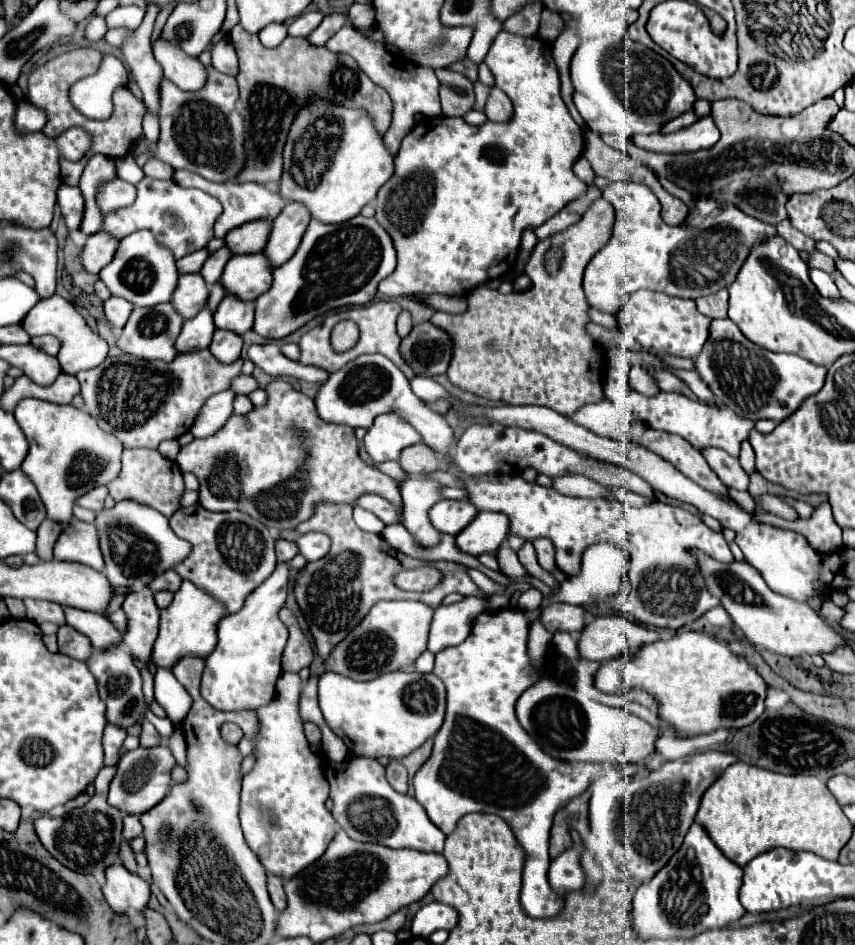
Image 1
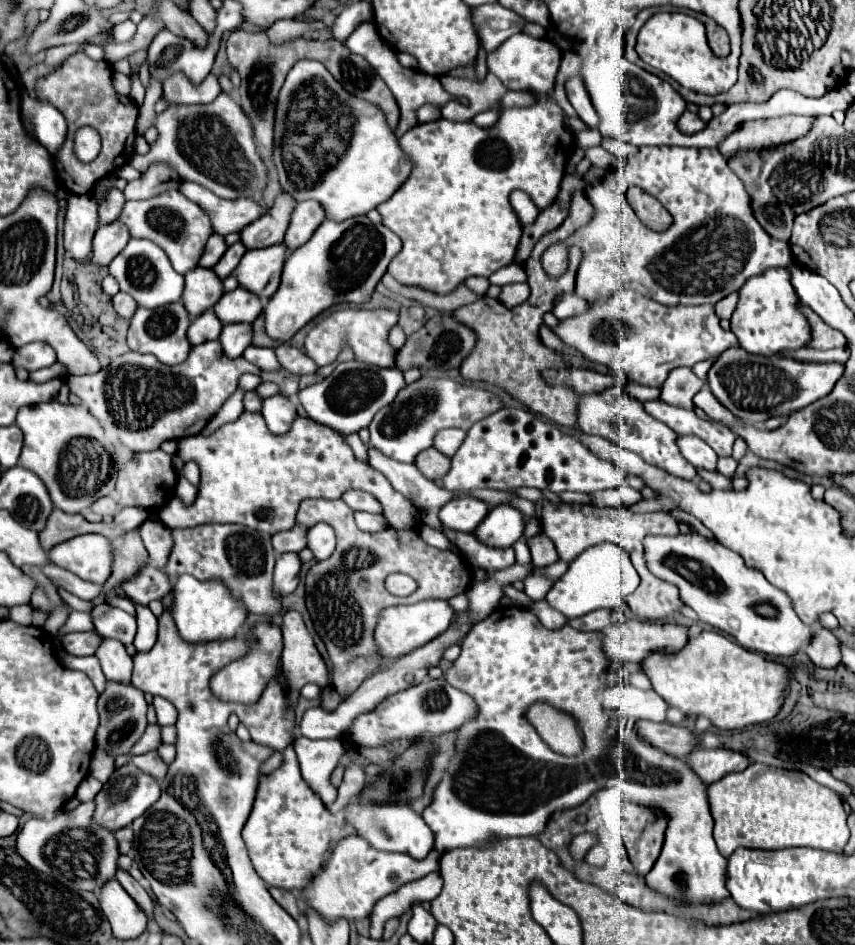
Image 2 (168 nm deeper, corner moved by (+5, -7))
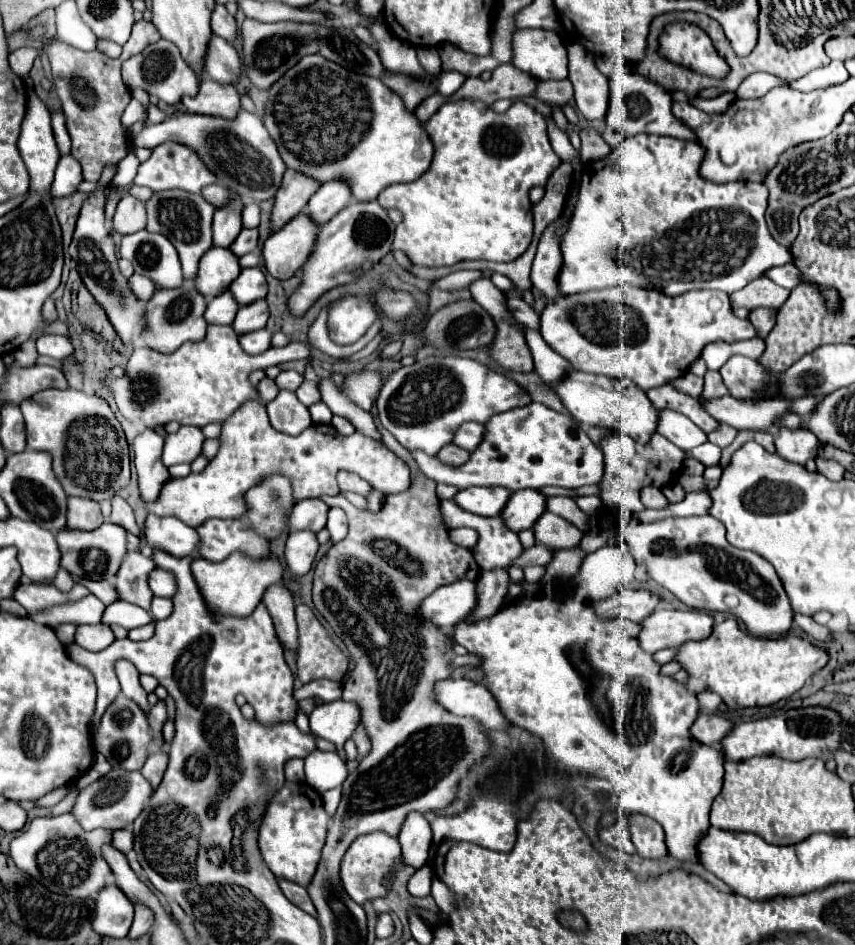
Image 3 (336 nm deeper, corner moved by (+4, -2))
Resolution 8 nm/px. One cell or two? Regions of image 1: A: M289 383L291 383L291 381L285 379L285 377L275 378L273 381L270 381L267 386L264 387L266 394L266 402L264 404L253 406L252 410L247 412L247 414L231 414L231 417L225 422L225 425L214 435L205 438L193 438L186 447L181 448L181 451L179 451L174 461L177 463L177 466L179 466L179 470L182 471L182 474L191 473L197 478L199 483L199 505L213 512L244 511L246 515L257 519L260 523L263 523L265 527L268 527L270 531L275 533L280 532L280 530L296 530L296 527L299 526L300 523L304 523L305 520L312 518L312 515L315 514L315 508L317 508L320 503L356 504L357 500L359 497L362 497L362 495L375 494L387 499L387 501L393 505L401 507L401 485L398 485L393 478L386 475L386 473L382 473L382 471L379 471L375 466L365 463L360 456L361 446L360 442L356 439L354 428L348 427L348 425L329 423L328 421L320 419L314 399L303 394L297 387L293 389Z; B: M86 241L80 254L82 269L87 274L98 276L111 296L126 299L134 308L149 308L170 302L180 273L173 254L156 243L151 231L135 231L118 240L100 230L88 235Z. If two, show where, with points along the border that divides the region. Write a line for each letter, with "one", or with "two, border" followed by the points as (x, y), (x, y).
A: one
B: two, border (119, 240), (112, 258), (98, 275)

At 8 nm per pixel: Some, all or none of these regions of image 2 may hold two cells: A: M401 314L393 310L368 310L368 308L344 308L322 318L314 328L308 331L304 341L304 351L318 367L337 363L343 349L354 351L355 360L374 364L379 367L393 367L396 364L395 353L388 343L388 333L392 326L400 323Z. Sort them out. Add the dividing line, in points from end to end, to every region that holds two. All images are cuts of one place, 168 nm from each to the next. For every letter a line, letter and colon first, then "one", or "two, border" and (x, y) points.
A: one

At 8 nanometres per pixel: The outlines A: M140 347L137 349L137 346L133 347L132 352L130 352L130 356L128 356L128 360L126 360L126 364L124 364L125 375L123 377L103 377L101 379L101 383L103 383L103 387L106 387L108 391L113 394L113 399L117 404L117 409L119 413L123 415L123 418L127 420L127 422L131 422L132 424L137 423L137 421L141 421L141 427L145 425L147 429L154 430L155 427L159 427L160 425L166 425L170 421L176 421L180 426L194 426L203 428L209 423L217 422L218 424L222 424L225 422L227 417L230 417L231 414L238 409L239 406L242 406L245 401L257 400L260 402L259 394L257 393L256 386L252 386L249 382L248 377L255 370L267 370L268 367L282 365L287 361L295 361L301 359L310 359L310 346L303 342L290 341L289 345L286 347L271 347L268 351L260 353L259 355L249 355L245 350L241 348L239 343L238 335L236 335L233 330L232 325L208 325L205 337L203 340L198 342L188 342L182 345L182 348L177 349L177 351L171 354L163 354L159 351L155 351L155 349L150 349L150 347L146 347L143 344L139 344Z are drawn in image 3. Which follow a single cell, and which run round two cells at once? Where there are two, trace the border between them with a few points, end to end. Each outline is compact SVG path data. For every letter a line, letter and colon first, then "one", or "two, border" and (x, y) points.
A: one

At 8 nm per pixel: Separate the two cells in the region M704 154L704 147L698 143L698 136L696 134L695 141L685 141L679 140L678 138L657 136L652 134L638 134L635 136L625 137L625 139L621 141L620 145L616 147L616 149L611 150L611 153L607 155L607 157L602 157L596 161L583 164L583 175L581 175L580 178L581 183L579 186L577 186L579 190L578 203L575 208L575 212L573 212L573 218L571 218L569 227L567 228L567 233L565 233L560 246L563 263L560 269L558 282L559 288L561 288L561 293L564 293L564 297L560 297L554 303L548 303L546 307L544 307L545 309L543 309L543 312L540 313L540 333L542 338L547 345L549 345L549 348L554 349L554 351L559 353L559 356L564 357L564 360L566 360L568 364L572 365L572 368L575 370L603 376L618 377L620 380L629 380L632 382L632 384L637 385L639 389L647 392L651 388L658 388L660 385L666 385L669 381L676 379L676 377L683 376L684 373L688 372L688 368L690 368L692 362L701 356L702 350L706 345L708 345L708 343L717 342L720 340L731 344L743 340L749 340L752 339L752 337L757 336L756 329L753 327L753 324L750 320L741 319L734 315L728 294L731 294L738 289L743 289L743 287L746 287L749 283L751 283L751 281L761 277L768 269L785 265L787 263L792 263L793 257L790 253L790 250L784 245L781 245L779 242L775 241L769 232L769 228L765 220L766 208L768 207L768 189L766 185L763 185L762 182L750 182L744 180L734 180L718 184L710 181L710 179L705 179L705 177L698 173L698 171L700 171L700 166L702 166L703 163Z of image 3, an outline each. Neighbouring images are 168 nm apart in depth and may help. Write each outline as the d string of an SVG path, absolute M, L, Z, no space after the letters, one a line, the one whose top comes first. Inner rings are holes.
M638 134L635 136L627 136L623 141L621 141L620 145L616 147L616 149L612 149L611 153L607 155L607 157L602 157L596 161L591 161L590 163L583 164L583 175L580 178L580 185L577 186L579 190L578 195L578 203L575 208L575 212L573 212L573 218L571 218L569 227L567 228L567 233L563 237L561 242L560 250L562 253L562 267L560 269L559 275L559 288L561 288L561 293L564 295L572 295L574 293L582 293L591 290L599 290L604 287L612 287L615 285L629 284L634 285L635 287L642 287L643 289L652 289L654 291L659 291L659 293L664 293L664 295L668 296L676 296L682 295L682 293L688 293L688 291L694 290L719 290L723 291L723 293L731 294L738 289L743 289L746 287L751 281L754 281L758 277L761 277L768 269L771 269L776 266L785 265L787 263L793 262L792 254L790 250L784 245L779 244L779 242L773 239L773 236L769 232L769 228L767 222L765 220L766 217L766 208L768 207L768 189L766 185L763 185L762 182L750 182L744 180L734 180L722 184L714 183L710 181L710 179L705 179L701 174L698 173L700 171L700 166L702 166L704 159L705 150L700 143L698 143L698 136L695 134L695 141L685 141L679 140L678 138L666 137L666 136L657 136L652 134Z
M622 284L564 295L544 308L540 313L541 336L549 348L564 357L572 368L585 373L629 380L645 392L683 376L692 362L701 356L708 343L720 340L731 344L757 336L751 321L735 316L728 294L719 290L694 290L668 296L652 289Z

